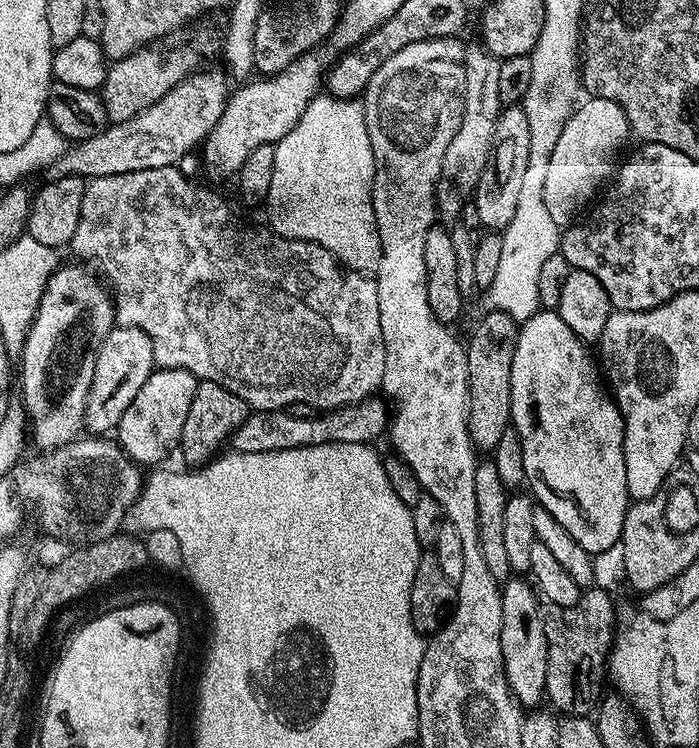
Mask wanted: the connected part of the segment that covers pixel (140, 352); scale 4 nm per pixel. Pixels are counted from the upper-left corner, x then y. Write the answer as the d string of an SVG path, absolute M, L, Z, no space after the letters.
M113 326L110 334L106 334L106 342L102 342L94 362L90 394L86 394L85 429L92 434L108 434L116 429L122 414L126 414L126 406L134 402L134 394L142 390L146 378L150 378L153 371L154 350L150 346L150 338L132 326Z

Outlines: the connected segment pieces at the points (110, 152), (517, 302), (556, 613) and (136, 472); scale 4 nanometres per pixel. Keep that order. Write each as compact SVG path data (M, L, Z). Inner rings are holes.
M197 70L178 82L178 86L170 90L170 94L162 94L162 98L154 102L154 106L146 106L146 110L134 114L134 118L126 118L126 122L117 124L109 123L103 132L94 134L94 138L73 143L47 168L47 179L130 174L134 170L154 170L158 166L179 165L185 156L199 149L208 139L214 126L222 118L224 107L228 105L229 77L223 71L204 71Z
M521 198L518 202L518 211L514 214L510 226L506 226L502 230L504 238L502 242L502 262L498 265L498 274L494 274L494 282L486 290L486 296L488 296L487 307L510 314L518 322L529 320L534 313L541 311L540 299L538 298L538 277L542 271L542 265L546 263L546 258L559 253L562 235L562 230L556 225L554 218L550 218L546 206L542 202L536 201L535 204L534 201L528 199Z
M593 586L581 595L580 601L574 606L563 608L557 604L548 604L543 609L548 643L548 673L544 690L547 703L552 703L551 707L557 713L564 716L588 716L595 713L602 699L600 687L604 680L606 684L606 665L618 628L612 599L609 593Z
M77 438L65 448L53 448L47 454L40 454L44 456L36 456L33 460L25 459L23 462L16 465L16 469L20 472L20 500L25 506L36 507L36 520L41 524L43 531L50 536L57 536L59 540L68 541L72 546L83 546L86 544L93 544L99 540L104 540L107 536L117 535L121 531L122 525L125 523L128 515L128 510L131 508L132 503L140 496L142 487L142 472L137 465L133 464L124 451L119 448L111 439L108 438L88 438L92 440L84 440L85 438Z

